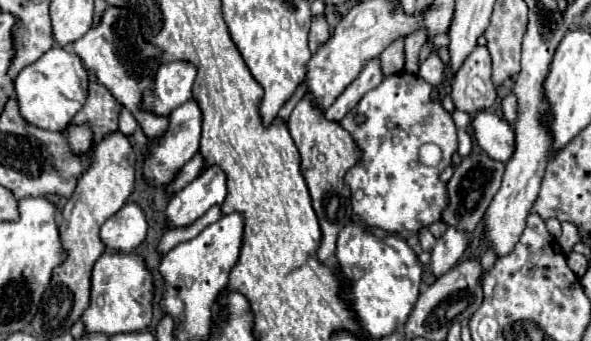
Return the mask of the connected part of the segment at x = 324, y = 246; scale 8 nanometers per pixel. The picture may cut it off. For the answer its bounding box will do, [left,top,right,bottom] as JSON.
[287,94,359,264]

